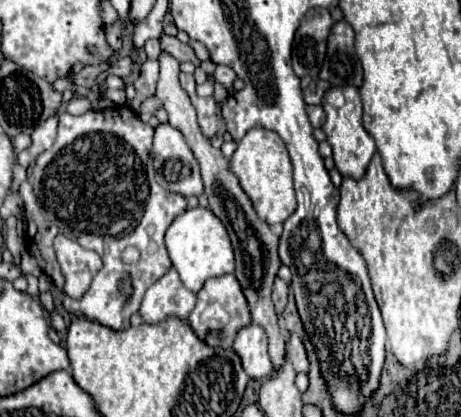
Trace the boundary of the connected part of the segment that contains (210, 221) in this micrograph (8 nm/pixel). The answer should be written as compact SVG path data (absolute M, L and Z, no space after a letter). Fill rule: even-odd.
M196 205L180 213L166 231L166 249L172 259L172 265L180 273L182 283L194 293L202 289L206 279L234 273L234 251L228 239L228 231L210 207Z

